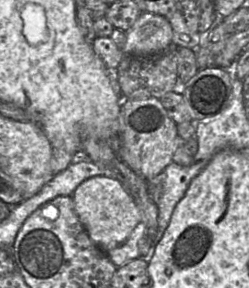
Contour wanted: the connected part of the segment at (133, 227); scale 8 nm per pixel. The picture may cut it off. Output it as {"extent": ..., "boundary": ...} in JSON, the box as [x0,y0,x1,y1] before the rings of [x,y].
{"extent":[72,175,147,267],"boundary":[[[102,175],[91,177],[75,189],[72,199],[89,238],[116,267],[140,257],[138,243],[147,229],[146,220],[120,180]]]}

